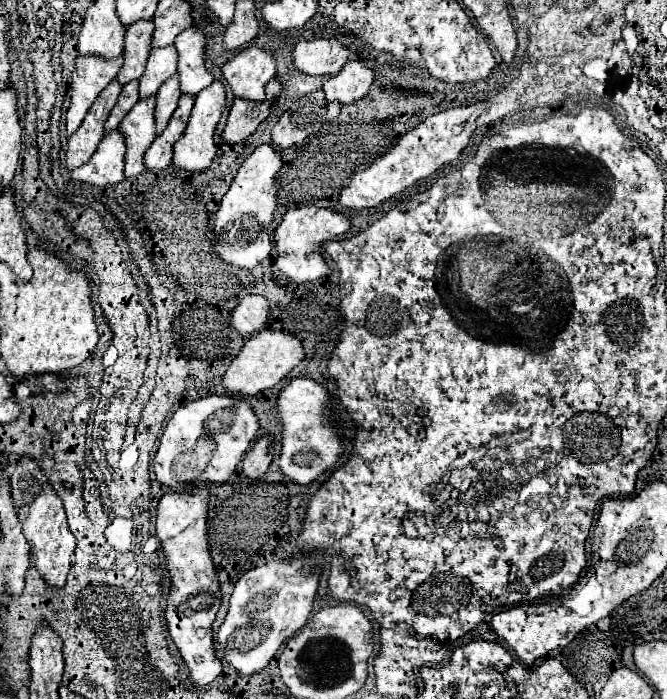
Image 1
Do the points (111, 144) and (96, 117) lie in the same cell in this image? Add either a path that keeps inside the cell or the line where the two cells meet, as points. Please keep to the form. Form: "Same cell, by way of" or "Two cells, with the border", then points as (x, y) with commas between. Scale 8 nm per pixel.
Two cells, with the border (70, 172), (88, 162), (92, 154), (98, 149), (105, 133)

